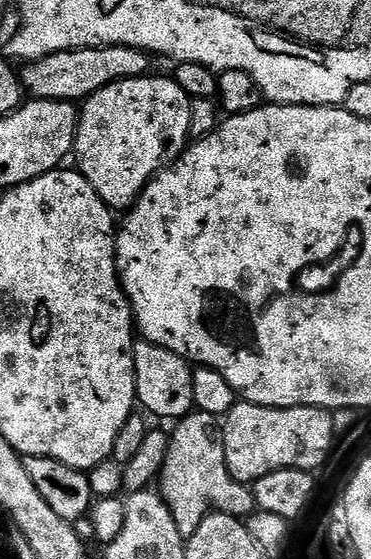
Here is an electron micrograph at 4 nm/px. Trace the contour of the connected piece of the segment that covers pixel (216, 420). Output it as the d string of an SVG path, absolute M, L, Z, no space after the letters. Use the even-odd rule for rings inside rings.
M196 410L172 428L175 429L169 432L171 442L161 473L161 495L172 512L180 534L185 538L193 535L197 518L212 512L224 512L240 518L251 516L257 508L252 489L227 473L225 450L222 439L219 439L223 434L220 417ZM207 436L215 436L215 440Z

